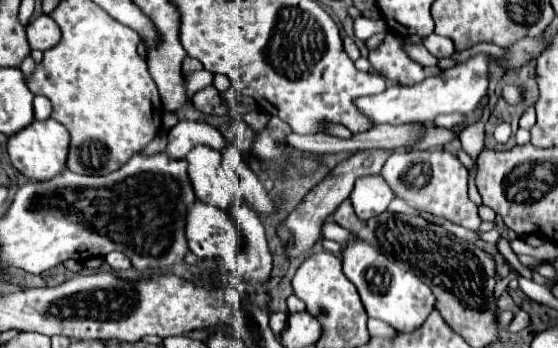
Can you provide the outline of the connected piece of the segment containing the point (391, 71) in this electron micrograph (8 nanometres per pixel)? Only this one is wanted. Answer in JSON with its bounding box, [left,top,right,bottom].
[368,33,440,85]

